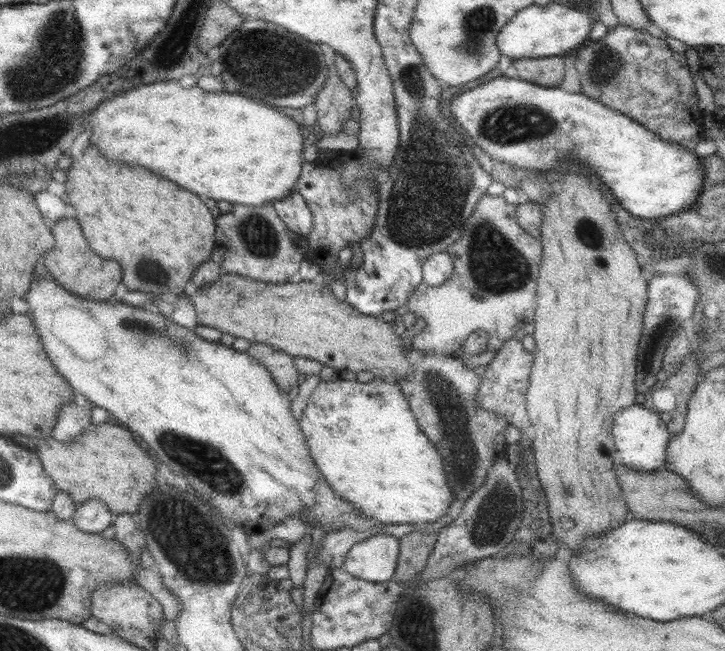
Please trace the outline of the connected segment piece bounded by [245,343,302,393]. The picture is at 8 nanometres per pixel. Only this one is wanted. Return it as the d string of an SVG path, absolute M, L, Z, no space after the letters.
M248 343L245 352L265 366L273 382L287 393L302 379L294 365L294 357L267 346L265 343Z

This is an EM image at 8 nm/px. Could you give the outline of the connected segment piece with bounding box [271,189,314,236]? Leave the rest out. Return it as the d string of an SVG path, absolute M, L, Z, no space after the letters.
M296 189L290 190L287 196L271 203L277 217L289 230L300 236L305 236L312 231L314 224L311 212Z

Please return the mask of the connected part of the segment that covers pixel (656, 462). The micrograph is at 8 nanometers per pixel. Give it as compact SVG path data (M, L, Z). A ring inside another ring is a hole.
M637 403L618 410L612 418L612 437L618 461L625 466L638 471L655 471L663 467L671 434L654 410Z

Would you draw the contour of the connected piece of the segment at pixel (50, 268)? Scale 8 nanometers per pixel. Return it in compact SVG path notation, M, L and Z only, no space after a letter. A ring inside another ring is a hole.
M63 218L53 224L50 231L54 236L54 245L42 256L42 263L49 277L79 298L93 301L113 301L114 290L122 280L119 264L114 260L97 256L89 248L75 219Z

